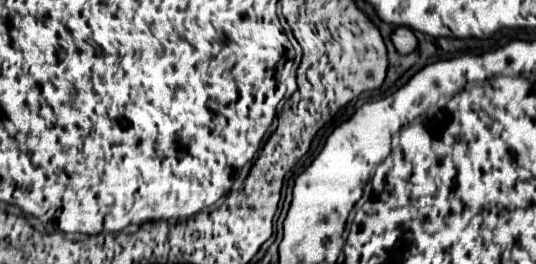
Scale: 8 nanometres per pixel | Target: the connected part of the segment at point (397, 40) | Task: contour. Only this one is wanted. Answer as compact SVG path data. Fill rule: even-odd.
M398 27L392 33L392 43L394 43L394 47L398 49L400 55L408 55L418 47L418 39L408 27Z

